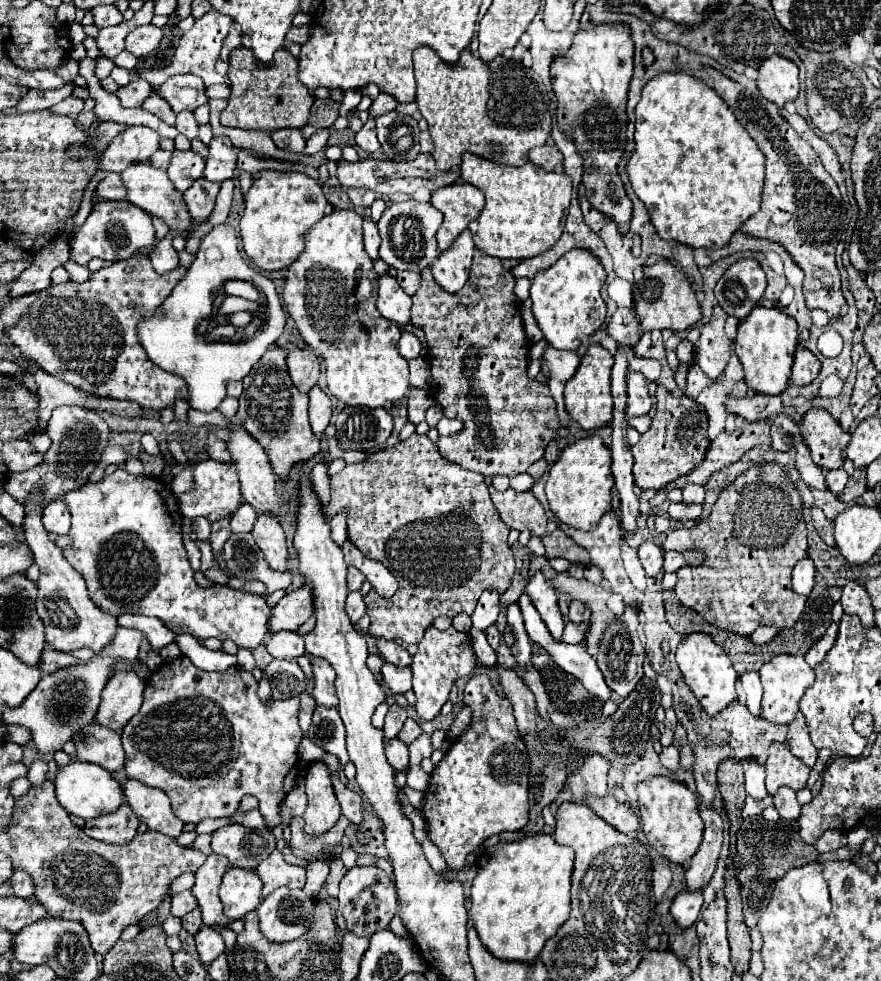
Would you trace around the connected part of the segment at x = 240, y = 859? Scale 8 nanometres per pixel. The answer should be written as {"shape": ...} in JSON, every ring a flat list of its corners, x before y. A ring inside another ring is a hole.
{"shape":[[230,823,212,833,212,851,224,855,230,865,254,869,276,847,276,839,270,829,250,829,238,823]]}

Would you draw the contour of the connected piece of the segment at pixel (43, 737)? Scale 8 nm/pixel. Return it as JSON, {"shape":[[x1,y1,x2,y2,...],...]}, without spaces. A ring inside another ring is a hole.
{"shape":[[118,627,118,633,112,641,110,647,106,647,100,655,94,655,88,663,78,663,70,669,60,669,56,673,44,675,38,683,38,687,34,689,34,693,30,693,30,697,26,697,26,701,18,707,6,707,4,711,4,719,8,725,22,725,26,729,32,731,32,741,36,743,36,747,46,753,46,751,58,751,66,741,72,739,72,735,76,731,80,731,84,725,88,725,100,705,100,693,106,685,106,679,112,675,112,665,118,659,136,659,138,651,140,651,140,643,146,639,144,633,140,633,138,629,126,629,126,627]]}

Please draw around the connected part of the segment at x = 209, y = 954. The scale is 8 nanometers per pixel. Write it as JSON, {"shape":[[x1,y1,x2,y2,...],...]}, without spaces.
{"shape":[[202,927,198,933,196,933,196,951,198,951,198,957,204,965,212,963,220,953,224,953,224,941,218,933,218,929,212,929,212,927]]}

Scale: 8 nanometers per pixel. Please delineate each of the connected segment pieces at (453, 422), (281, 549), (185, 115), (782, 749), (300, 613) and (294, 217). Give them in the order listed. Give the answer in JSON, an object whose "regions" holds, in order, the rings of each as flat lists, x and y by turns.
{"regions":[[[443,417,438,425,436,426,439,434,441,436,447,436,449,434,460,431,463,427,463,423,457,419,449,419,447,417]],[[258,513,256,523,252,527,254,541,262,549,268,565,278,571,288,569,288,551,286,551,286,537,284,531,274,515]],[[182,111,182,113,178,113,174,127,176,127,184,137,188,137,188,139,196,139,196,135,198,135,198,123,196,123,192,111]],[[772,743,766,761,766,791,774,795,778,787,790,787,794,791,806,787,810,767,802,765,784,743]],[[302,585,300,589,286,593,272,609,268,633,272,635,278,631,296,631,312,613,312,589,310,585]],[[264,169,258,173,258,177,252,179,252,187,244,195,244,215,240,221,240,235,242,235,242,247,248,255,248,259,266,271,274,269,284,269,288,267,304,249,304,233,324,217,324,207,326,207,326,197,322,193,322,187,316,179,308,177,306,173,282,173,282,171,272,171]]]}

